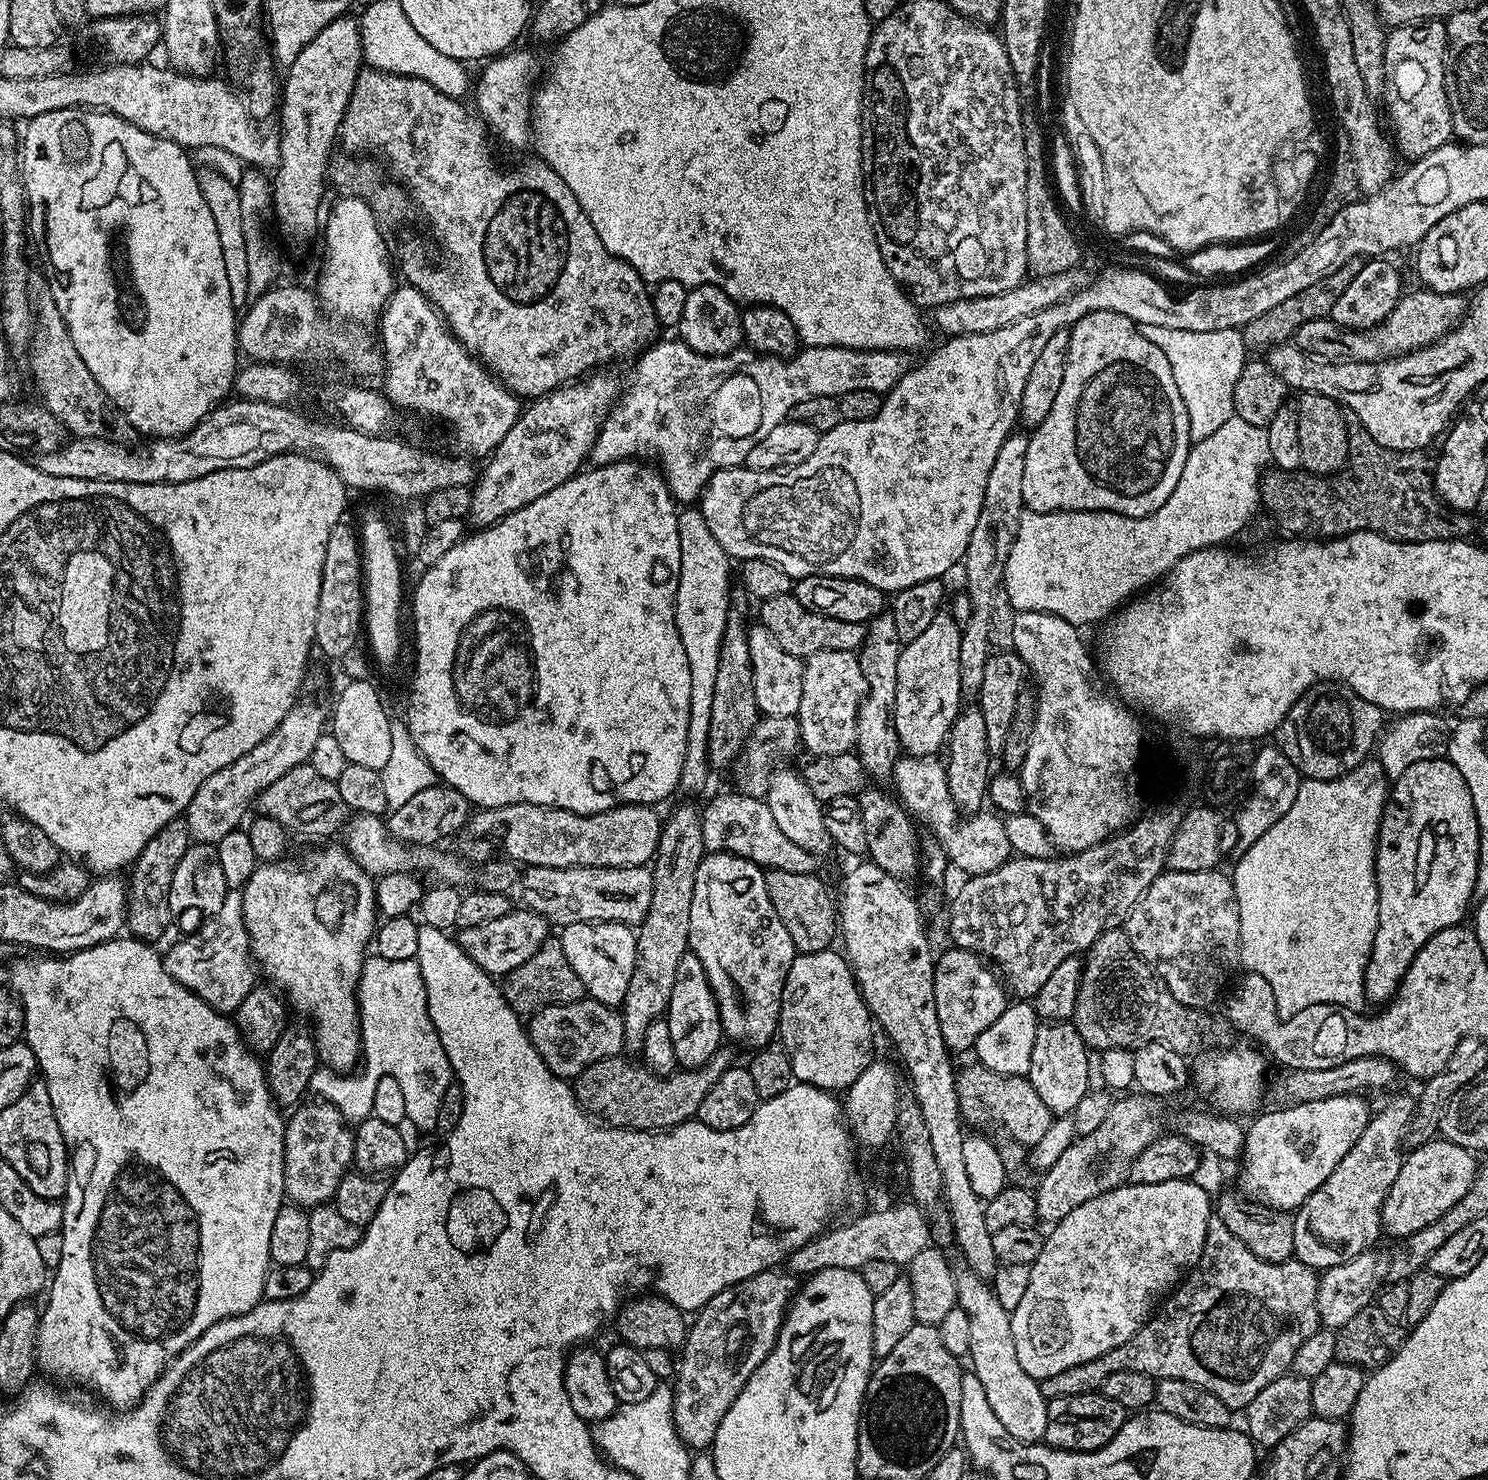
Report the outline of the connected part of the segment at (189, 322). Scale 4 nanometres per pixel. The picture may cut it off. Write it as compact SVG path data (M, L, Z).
M90 108L47 112L27 121L25 128L28 129L22 132L22 171L24 192L28 195L28 219L32 222L44 220L44 252L48 255L49 266L53 268L48 289L52 291L64 325L68 327L74 350L82 354L82 362L86 362L86 370L94 374L94 382L102 386L104 393L114 401L137 433L149 432L147 435L152 438L186 435L233 395L238 371L238 308L231 304L218 229L206 198L199 189L197 169L192 168L192 160L188 157L191 155L181 144L150 134L115 116L113 112Z

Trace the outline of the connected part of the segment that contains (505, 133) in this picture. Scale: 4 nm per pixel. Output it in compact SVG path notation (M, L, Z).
M517 47L495 58L489 59L480 72L480 81L475 81L475 111L490 129L493 137L501 136L506 143L520 148L530 140L530 89L533 87L532 76L539 77L540 60L532 52Z

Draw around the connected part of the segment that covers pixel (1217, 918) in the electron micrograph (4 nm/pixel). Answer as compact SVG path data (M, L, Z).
M1171 870L1163 871L1160 876L1150 883L1149 889L1141 896L1141 900L1132 907L1132 911L1128 914L1126 921L1126 931L1130 938L1130 944L1134 946L1136 953L1152 968L1152 971L1163 980L1164 985L1170 990L1170 994L1174 994L1174 998L1178 998L1180 1004L1184 1004L1187 1008L1197 1010L1207 1009L1207 1004L1212 1004L1222 993L1229 987L1230 981L1233 979L1232 971L1241 967L1240 963L1240 915L1238 914L1238 902L1236 901L1236 891L1232 885L1231 875L1220 873L1220 870L1211 872L1173 872Z

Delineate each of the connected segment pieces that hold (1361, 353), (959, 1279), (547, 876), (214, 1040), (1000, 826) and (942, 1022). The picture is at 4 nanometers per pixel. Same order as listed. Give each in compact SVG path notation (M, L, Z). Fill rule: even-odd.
M1419 290L1401 295L1396 309L1389 314L1375 328L1357 330L1354 328L1343 328L1341 324L1335 324L1331 318L1322 320L1311 320L1303 323L1293 336L1293 343L1304 352L1312 356L1318 356L1322 360L1349 360L1350 362L1374 362L1375 360L1388 360L1392 356L1403 356L1405 352L1412 352L1415 348L1425 348L1428 344L1435 344L1441 336L1452 331L1466 315L1466 300L1458 292L1433 292L1431 290Z
M967 1266L956 1272L956 1302L959 1308L966 1310L966 1314L970 1314L972 1329L967 1359L972 1360L971 1369L982 1382L994 1414L1014 1438L1027 1444L1041 1443L1046 1434L1048 1403L1039 1381L1032 1379L1018 1363L1010 1313L992 1293L991 1283L981 1280Z
M529 868L523 869L518 892L524 895L523 903L552 926L565 924L627 924L639 926L650 910L652 873L643 868Z
M117 938L107 940L98 946L90 946L81 952L73 952L67 958L61 958L56 954L48 954L44 960L20 960L12 968L12 984L10 988L24 1006L24 1035L23 1039L34 1050L36 1067L39 1075L46 1081L50 1090L50 1102L54 1106L54 1114L58 1118L58 1126L64 1135L64 1142L70 1152L70 1171L68 1173L68 1190L62 1201L64 1206L64 1226L60 1232L62 1238L62 1262L54 1270L50 1287L47 1289L48 1305L43 1305L40 1314L40 1325L36 1335L36 1367L48 1376L57 1376L60 1380L73 1380L76 1384L85 1384L93 1388L108 1404L113 1404L116 1410L127 1410L136 1407L143 1400L144 1395L153 1382L164 1373L165 1368L172 1360L185 1352L191 1344L198 1339L210 1326L214 1326L219 1320L225 1320L231 1316L241 1316L249 1312L256 1304L261 1303L264 1294L264 1279L270 1267L268 1255L270 1254L270 1230L274 1227L274 1218L278 1218L278 1210L285 1203L284 1191L284 1130L286 1127L285 1117L281 1109L276 1107L270 1090L268 1089L268 1077L264 1075L264 1064L257 1053L245 1047L243 1036L236 1029L235 1023L227 1015L214 1011L206 1001L198 998L186 986L182 986L166 970L164 957L158 951L155 952L151 943L135 938Z
M904 756L897 759L893 765L892 782L899 792L898 798L909 813L922 824L924 822L930 826L931 835L943 846L949 863L955 869L957 867L967 877L992 873L1007 864L1014 852L1004 820L995 811L981 810L971 813L965 819L968 821L958 822L960 811L950 796L944 765L936 756Z
M949 946L941 956L939 953L935 957L934 963L934 1002L938 1010L938 1026L942 1030L942 1038L949 1052L953 1054L964 1052L967 1048L969 1051L975 1045L978 1034L982 1034L986 1026L994 1026L994 1022L998 1022L998 1018L1004 1013L1005 985L977 953L965 948Z

